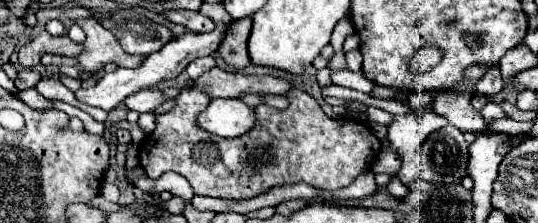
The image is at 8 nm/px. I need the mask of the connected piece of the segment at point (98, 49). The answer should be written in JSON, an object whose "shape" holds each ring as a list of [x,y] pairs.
{"shape":[[[88,17],[88,19],[80,19],[76,21],[84,33],[86,33],[86,41],[84,41],[84,51],[76,57],[76,65],[66,69],[66,67],[60,67],[60,75],[64,77],[86,77],[90,73],[96,73],[96,71],[102,71],[102,67],[106,63],[114,63],[118,67],[140,67],[140,63],[144,61],[144,57],[138,57],[138,55],[128,55],[120,43],[116,41],[116,37],[104,29],[94,17]]]}

